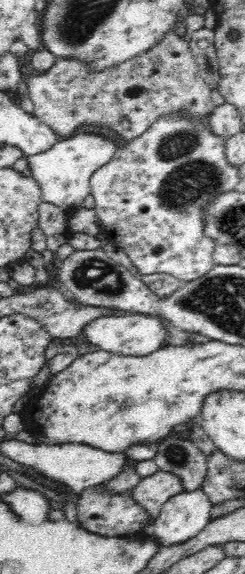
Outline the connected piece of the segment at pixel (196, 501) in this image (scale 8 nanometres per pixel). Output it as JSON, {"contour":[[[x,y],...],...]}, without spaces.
{"contour":[[[201,489],[176,493],[148,524],[146,536],[152,536],[160,547],[188,542],[213,520],[214,507]]]}

